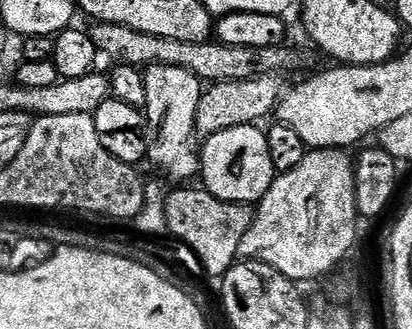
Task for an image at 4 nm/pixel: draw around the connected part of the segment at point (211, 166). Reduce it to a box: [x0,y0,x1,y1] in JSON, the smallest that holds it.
[199,124,275,205]

